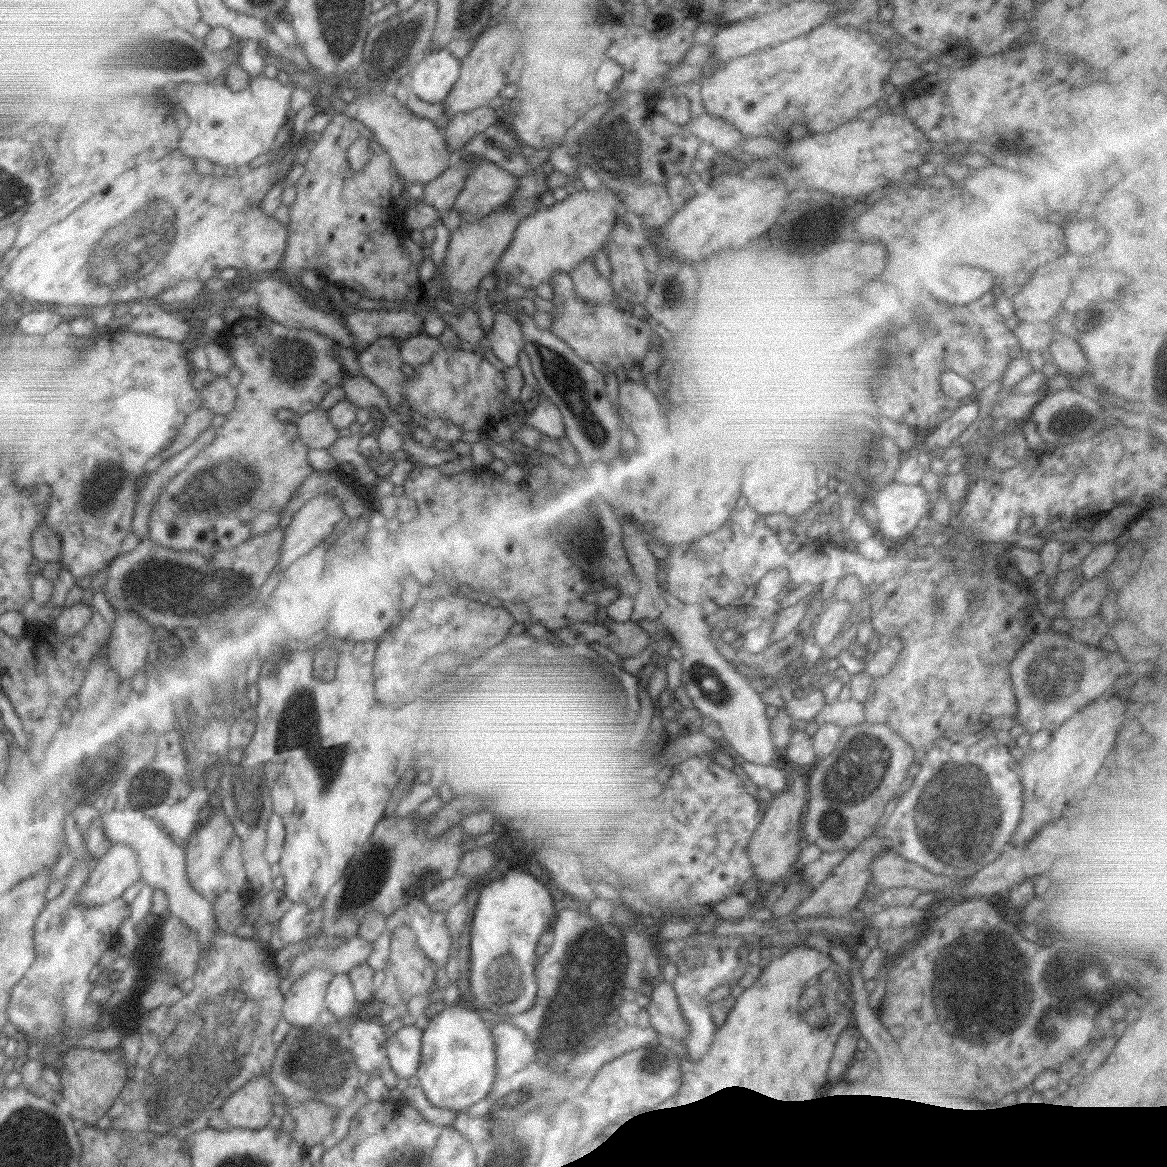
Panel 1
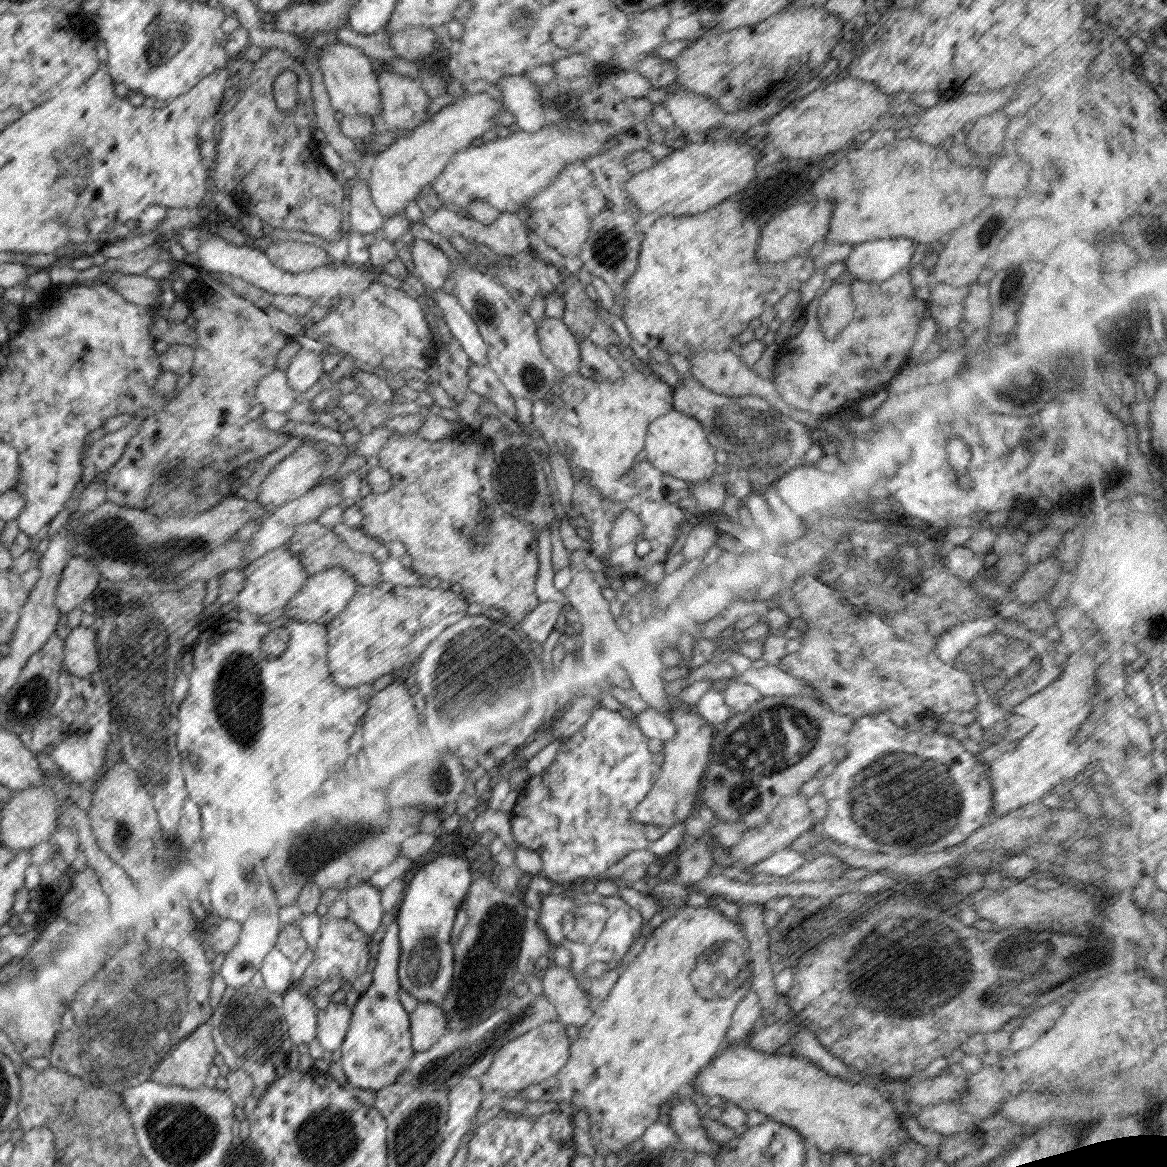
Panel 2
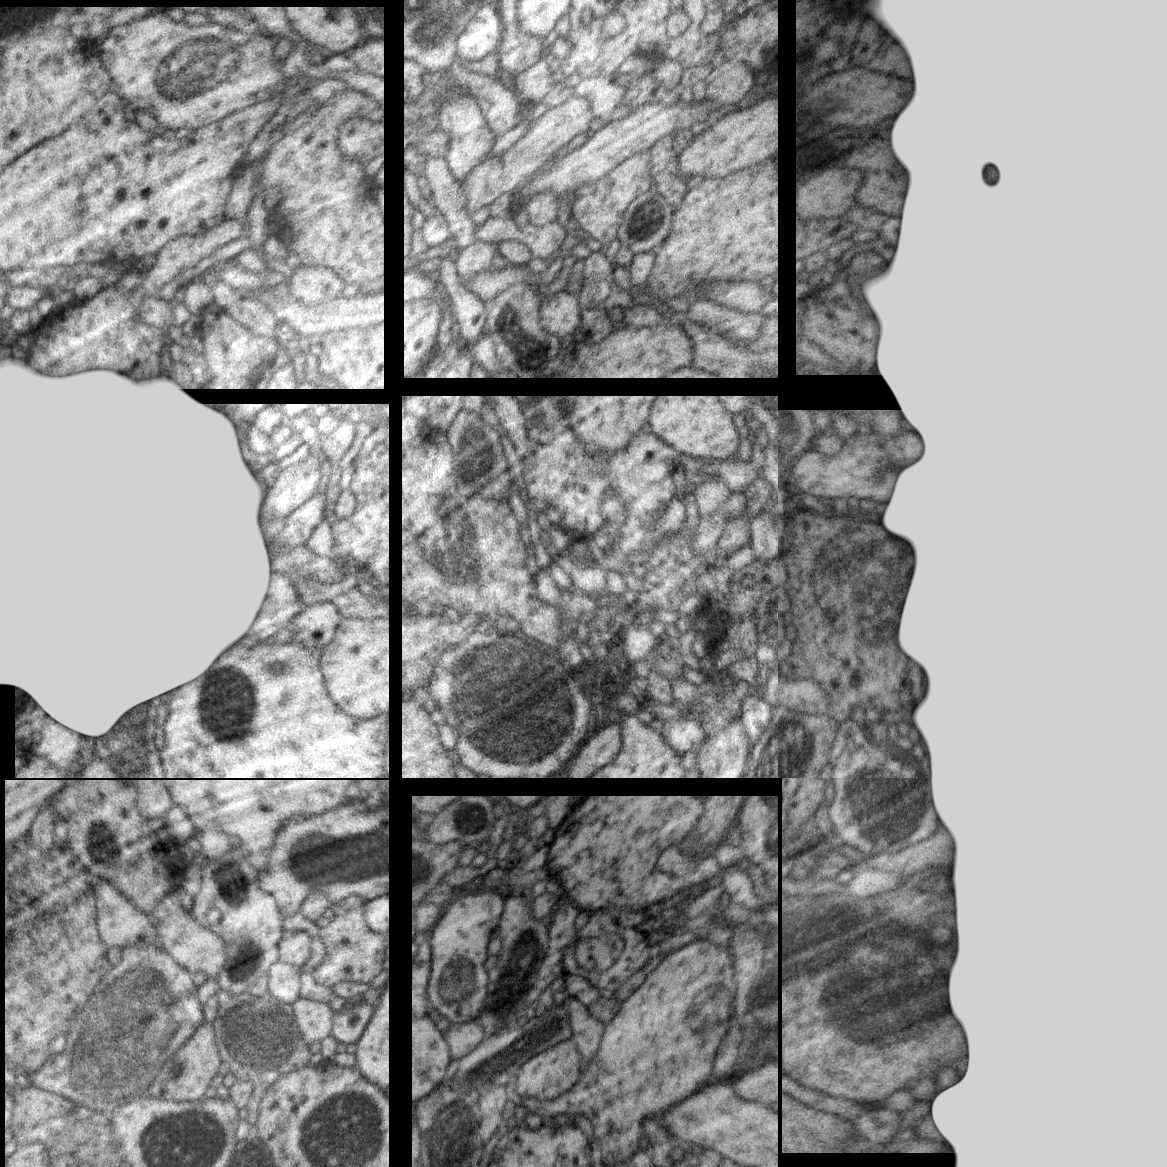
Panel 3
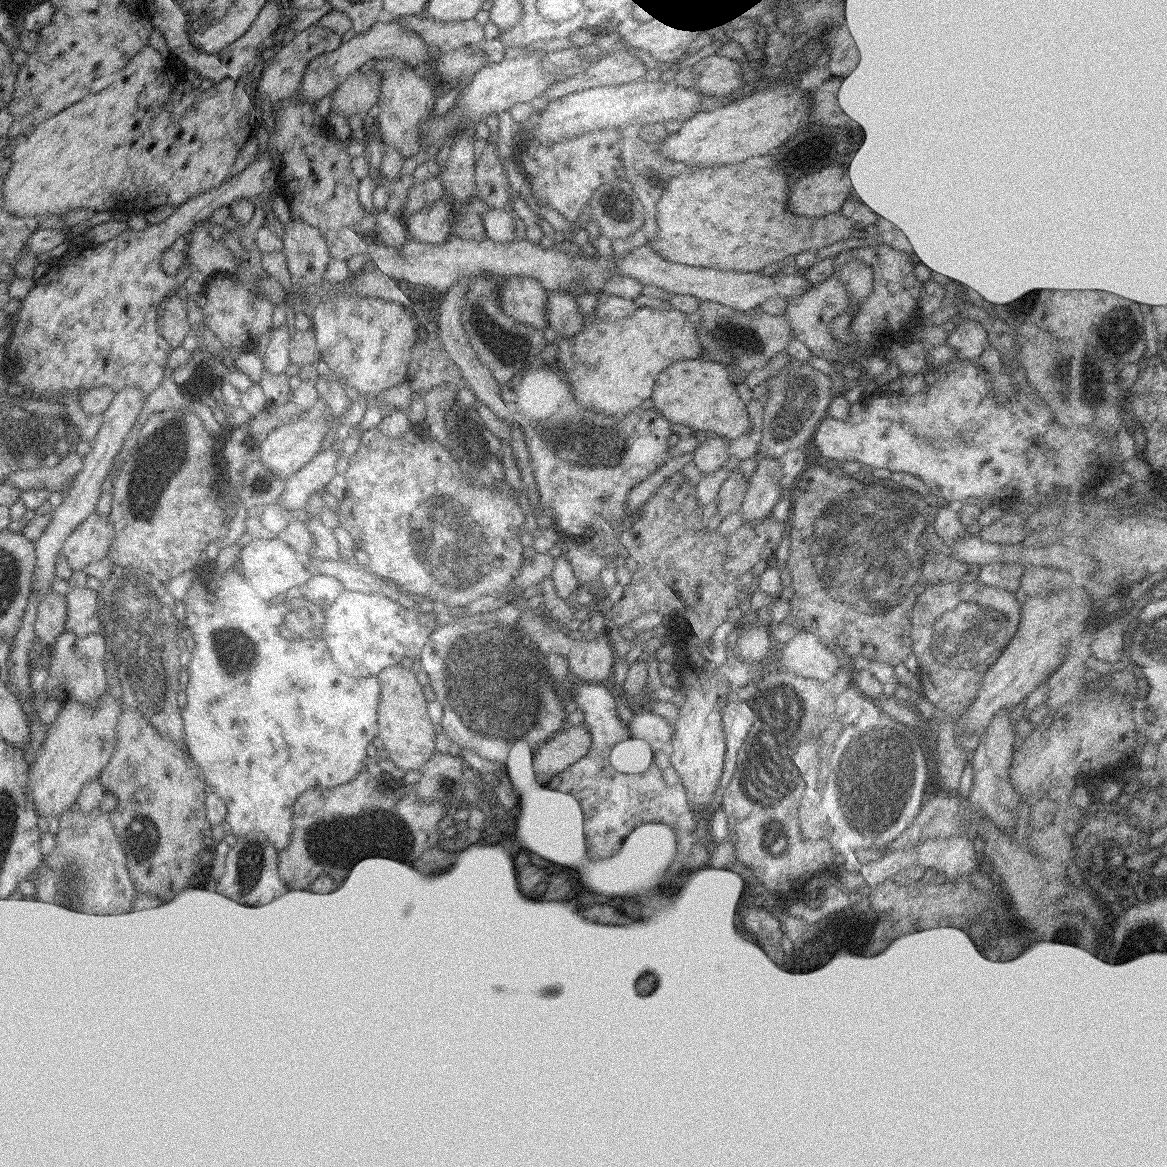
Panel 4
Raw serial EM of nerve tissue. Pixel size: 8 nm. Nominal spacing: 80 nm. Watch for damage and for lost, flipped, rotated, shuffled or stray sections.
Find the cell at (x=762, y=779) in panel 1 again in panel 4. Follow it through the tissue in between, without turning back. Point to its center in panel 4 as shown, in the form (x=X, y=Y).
(x=648, y=731)

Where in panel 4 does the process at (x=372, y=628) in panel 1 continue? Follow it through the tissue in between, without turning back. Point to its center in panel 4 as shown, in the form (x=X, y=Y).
(x=321, y=591)

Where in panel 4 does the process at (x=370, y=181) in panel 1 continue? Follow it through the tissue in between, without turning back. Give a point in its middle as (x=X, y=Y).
(x=305, y=161)

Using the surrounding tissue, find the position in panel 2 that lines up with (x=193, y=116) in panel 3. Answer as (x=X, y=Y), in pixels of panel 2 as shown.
(x=170, y=85)

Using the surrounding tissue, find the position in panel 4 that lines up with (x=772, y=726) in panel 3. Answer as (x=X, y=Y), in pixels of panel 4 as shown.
(x=754, y=729)

